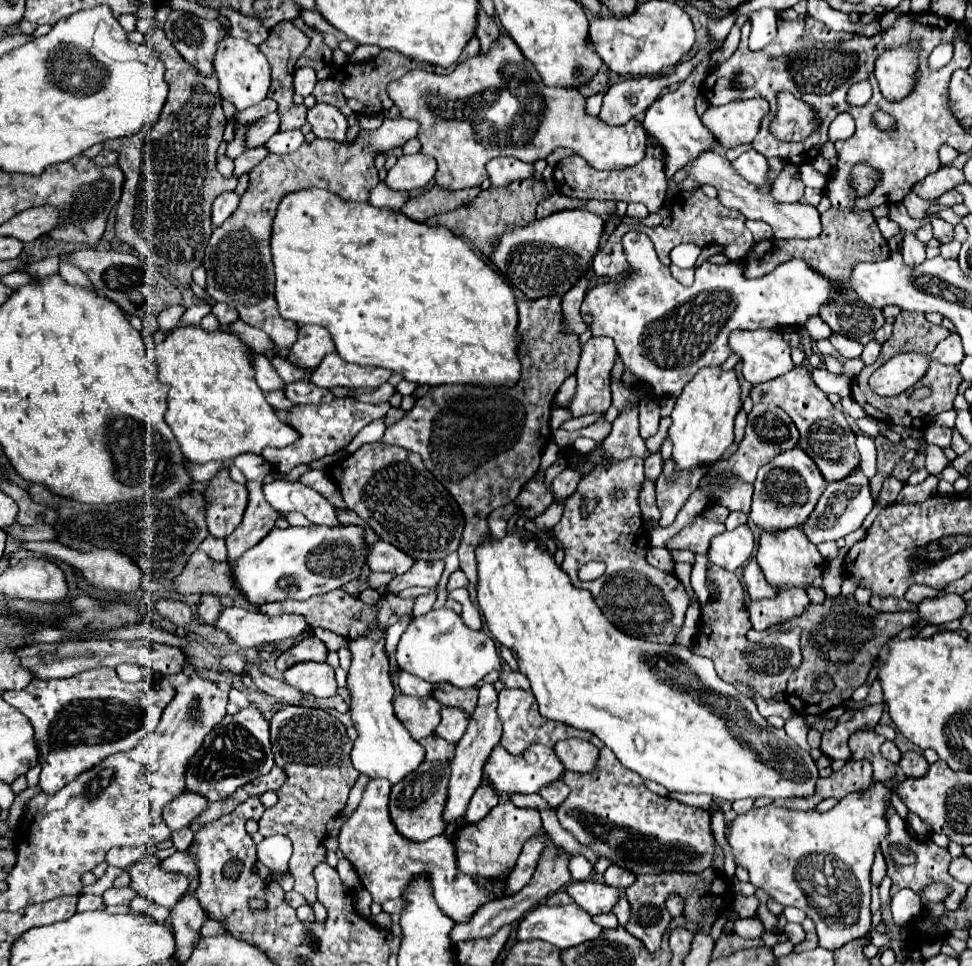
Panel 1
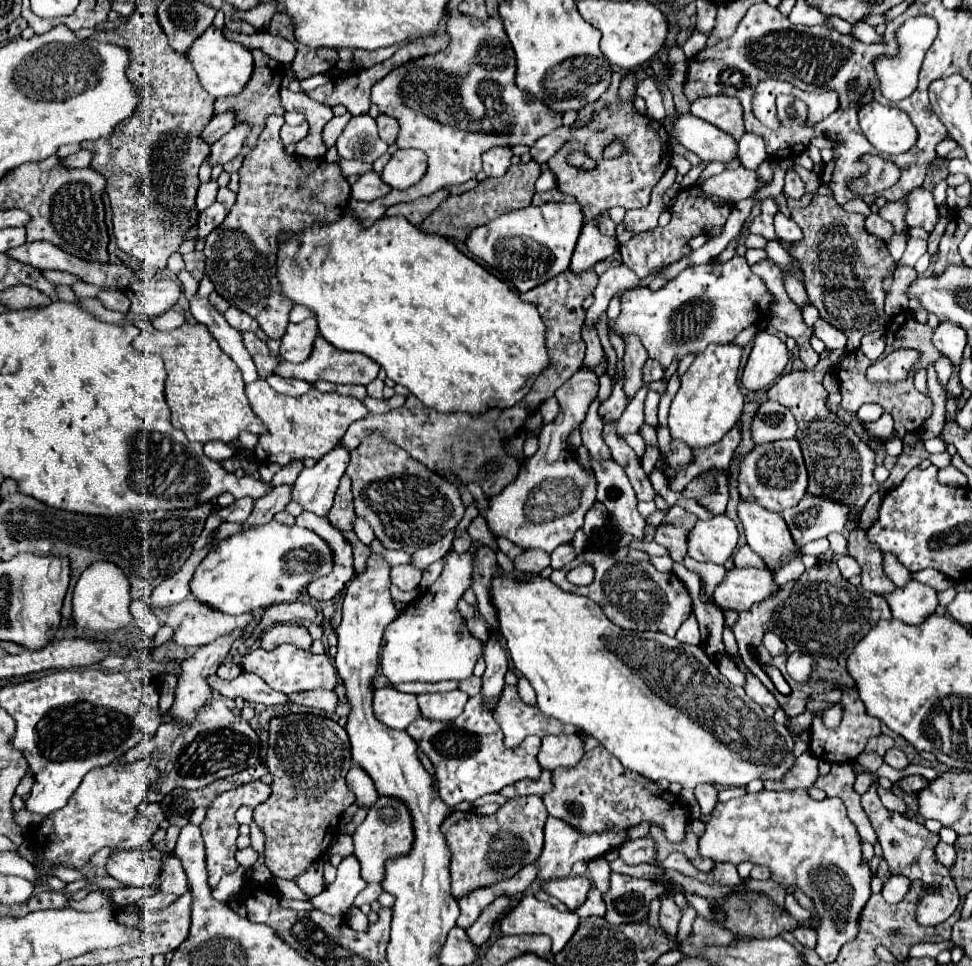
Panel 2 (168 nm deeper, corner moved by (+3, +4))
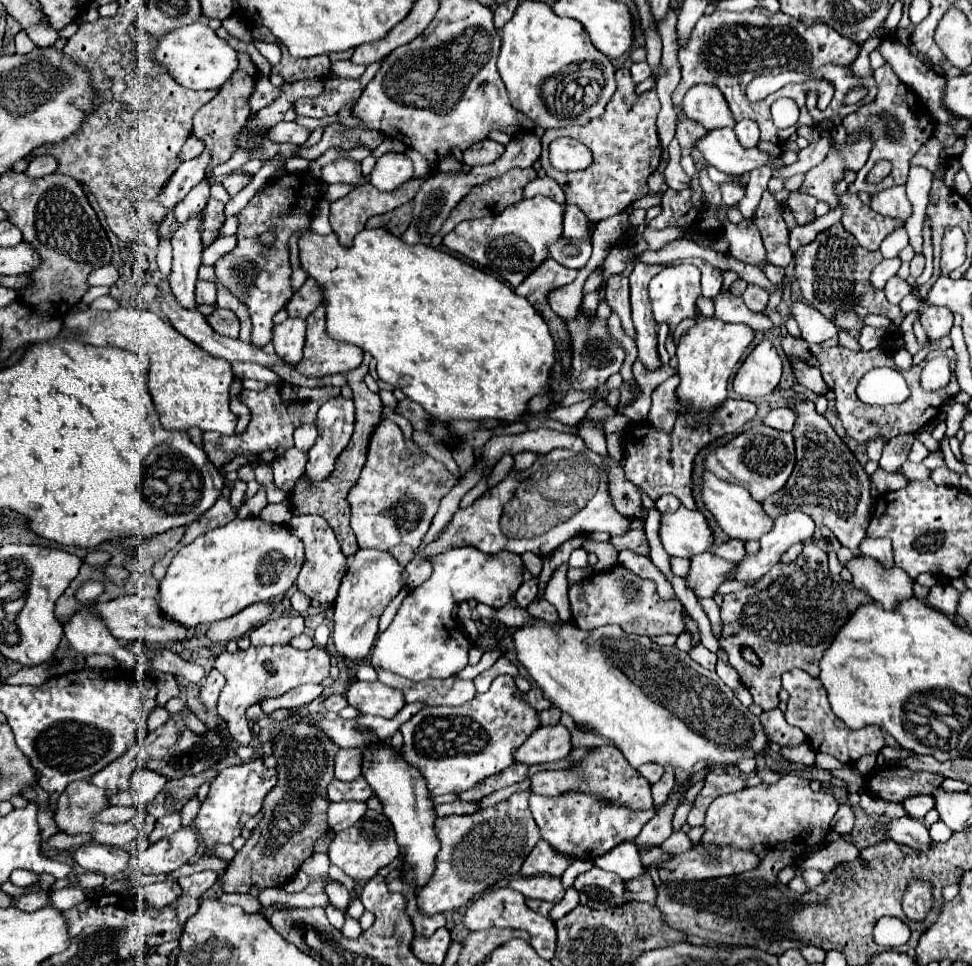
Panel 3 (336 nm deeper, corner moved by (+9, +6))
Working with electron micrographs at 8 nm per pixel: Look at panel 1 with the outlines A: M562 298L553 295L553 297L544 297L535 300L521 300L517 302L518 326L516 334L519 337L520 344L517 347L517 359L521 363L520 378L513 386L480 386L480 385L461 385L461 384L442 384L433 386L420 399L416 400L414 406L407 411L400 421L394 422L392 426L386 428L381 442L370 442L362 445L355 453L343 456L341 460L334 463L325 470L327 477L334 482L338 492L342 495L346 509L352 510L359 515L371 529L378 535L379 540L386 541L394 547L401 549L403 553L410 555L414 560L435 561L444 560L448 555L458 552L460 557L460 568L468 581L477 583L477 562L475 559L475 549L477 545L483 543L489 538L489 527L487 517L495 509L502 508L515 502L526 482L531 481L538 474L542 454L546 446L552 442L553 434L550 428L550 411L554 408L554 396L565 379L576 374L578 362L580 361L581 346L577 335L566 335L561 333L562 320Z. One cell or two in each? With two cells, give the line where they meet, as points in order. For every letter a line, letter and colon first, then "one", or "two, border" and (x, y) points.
A: two, border (381, 442), (414, 451), (425, 468), (458, 505), (464, 524), (457, 550)

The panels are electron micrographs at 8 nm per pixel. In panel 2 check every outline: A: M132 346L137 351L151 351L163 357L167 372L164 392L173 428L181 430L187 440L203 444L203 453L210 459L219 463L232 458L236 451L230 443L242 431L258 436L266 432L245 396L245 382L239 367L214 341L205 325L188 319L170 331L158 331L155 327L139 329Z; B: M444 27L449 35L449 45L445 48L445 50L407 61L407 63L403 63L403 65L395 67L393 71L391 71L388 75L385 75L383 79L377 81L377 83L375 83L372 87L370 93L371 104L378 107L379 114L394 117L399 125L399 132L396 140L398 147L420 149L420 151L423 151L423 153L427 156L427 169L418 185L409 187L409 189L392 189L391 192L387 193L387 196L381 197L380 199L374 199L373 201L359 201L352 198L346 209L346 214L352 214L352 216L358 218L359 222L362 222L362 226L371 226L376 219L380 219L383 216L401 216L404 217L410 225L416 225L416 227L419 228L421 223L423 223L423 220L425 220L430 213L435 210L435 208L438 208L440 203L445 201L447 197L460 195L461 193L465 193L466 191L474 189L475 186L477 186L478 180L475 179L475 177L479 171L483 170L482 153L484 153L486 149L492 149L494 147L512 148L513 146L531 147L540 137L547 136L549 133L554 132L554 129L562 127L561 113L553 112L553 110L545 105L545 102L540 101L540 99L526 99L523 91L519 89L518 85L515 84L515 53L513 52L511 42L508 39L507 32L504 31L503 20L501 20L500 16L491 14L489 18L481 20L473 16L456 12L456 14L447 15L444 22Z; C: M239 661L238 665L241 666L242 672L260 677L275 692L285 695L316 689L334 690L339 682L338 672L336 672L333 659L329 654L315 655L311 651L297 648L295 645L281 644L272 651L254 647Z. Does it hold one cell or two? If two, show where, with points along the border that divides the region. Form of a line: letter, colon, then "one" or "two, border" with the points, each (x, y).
A: two, border (203, 444), (211, 440), (221, 440), (229, 444)
B: two, border (474, 179), (443, 186), (431, 194), (409, 202), (392, 204), (385, 211), (385, 215)
C: one

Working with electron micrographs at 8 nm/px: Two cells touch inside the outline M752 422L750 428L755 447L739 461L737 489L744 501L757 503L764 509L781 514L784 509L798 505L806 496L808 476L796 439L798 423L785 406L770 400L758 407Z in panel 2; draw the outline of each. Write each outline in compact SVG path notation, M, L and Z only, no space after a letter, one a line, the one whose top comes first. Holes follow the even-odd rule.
M770 400L762 403L752 422L750 428L755 444L796 438L798 423L781 403Z
M791 438L754 446L738 464L737 489L740 497L744 501L757 503L764 509L780 514L784 509L798 505L806 496L808 485L807 468L799 441Z

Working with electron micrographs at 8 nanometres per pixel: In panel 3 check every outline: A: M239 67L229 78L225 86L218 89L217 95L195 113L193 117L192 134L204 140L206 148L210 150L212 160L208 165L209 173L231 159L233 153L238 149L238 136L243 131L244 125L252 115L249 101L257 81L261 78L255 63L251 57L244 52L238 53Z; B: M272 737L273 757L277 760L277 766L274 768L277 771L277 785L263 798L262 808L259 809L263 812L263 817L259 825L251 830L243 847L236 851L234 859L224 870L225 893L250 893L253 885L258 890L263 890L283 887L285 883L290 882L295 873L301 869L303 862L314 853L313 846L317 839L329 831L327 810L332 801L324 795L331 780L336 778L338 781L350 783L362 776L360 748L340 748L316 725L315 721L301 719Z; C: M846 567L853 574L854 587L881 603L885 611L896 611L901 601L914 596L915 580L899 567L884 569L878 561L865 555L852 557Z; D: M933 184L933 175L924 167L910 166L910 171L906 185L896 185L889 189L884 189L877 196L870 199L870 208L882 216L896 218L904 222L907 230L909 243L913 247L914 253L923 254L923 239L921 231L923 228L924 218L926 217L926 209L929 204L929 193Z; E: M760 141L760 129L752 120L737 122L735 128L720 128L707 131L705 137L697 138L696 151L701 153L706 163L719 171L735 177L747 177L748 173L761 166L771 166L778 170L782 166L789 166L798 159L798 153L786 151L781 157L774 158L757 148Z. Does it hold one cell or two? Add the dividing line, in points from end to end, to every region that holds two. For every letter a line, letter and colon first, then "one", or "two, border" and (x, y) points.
A: one
B: two, border (340, 748), (334, 756), (334, 777)
C: one
D: two, border (906, 185), (905, 193), (910, 202), (912, 212), (904, 222)
E: two, border (734, 128), (734, 134), (743, 146), (756, 148)

